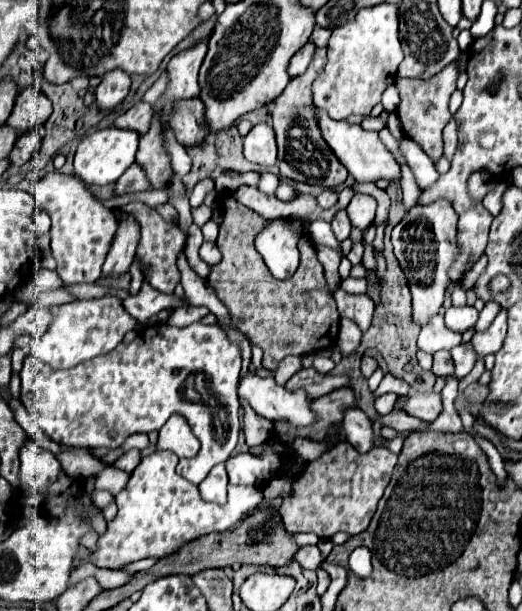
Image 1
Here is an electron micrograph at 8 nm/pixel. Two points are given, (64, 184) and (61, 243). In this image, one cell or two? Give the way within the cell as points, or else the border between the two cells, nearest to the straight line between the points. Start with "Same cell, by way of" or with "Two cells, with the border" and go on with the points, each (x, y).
Same cell, by way of (63, 240)

